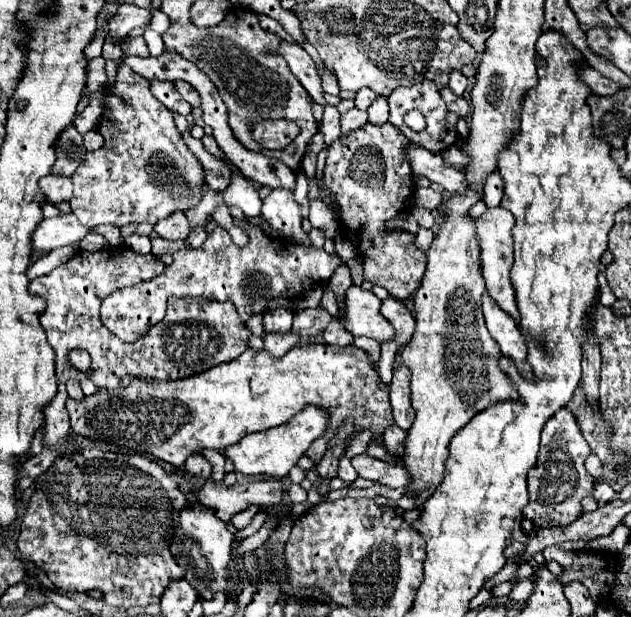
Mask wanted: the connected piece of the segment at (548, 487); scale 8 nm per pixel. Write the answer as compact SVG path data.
M559 409L543 427L541 449L537 455L535 467L531 467L527 477L529 503L523 509L523 515L533 521L537 527L569 525L581 513L581 499L591 495L595 489L595 479L585 469L585 457L591 453L587 441L583 439L575 417L569 409Z

